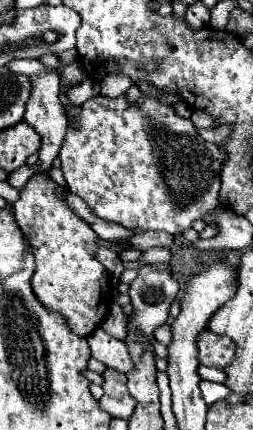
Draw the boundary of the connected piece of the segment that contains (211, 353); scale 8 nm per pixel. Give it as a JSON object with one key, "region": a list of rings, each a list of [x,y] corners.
{"region":[[[209,329],[201,331],[197,345],[199,345],[197,349],[199,349],[201,365],[225,369],[225,365],[229,365],[229,361],[235,359],[235,347],[231,339],[213,335]]]}

